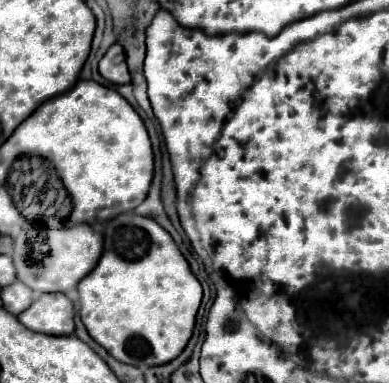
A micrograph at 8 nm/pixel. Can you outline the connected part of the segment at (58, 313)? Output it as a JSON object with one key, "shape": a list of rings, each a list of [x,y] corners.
{"shape":[[[41,294],[35,304],[19,314],[19,320],[33,332],[67,336],[75,330],[73,302],[65,294]]]}

